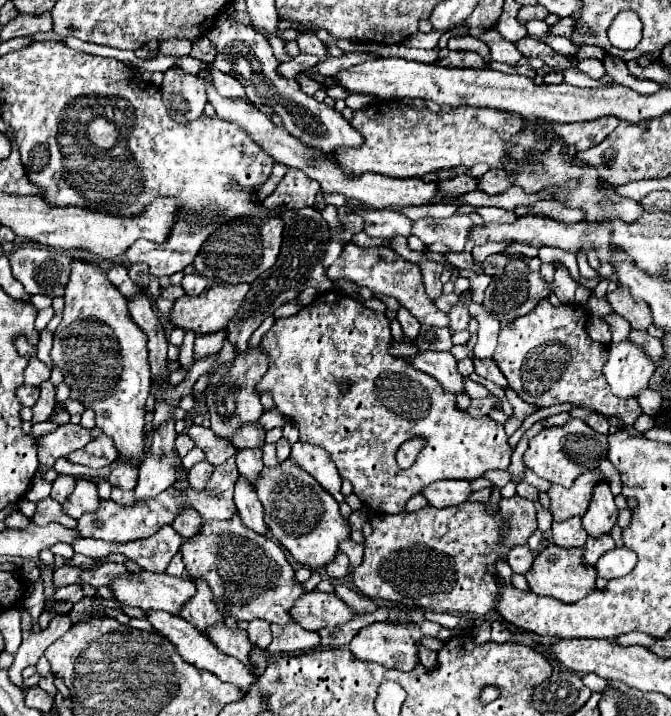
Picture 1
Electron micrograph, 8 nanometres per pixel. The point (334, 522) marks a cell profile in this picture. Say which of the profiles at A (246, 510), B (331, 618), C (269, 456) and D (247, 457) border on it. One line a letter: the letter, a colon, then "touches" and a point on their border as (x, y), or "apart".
A: touches (262, 506)
B: apart
C: touches (272, 467)
D: touches (258, 476)

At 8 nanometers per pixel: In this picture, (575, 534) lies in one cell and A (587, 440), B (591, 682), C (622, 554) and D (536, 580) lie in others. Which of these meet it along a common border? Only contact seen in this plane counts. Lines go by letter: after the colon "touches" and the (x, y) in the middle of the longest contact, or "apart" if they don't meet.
A: apart
B: apart
C: apart
D: touches (567, 547)

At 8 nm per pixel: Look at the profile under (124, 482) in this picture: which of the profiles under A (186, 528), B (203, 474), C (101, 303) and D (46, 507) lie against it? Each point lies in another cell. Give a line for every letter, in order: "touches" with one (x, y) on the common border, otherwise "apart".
A: apart
B: apart
C: touches (129, 462)
D: apart

